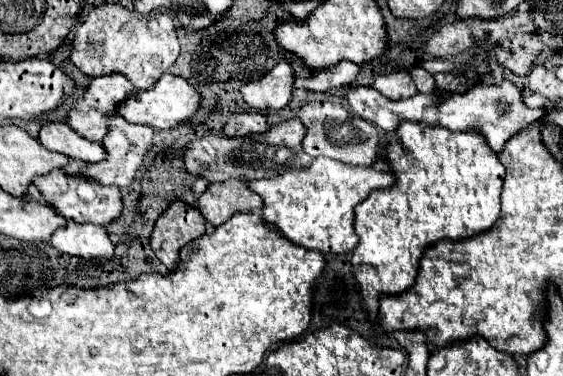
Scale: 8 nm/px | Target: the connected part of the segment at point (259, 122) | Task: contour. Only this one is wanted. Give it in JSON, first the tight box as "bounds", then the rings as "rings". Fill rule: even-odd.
{"bounds":[225,113,267,137],"rings":[[[237,113],[225,123],[225,135],[229,137],[247,137],[255,133],[265,133],[267,129],[267,119],[261,113]]]}

